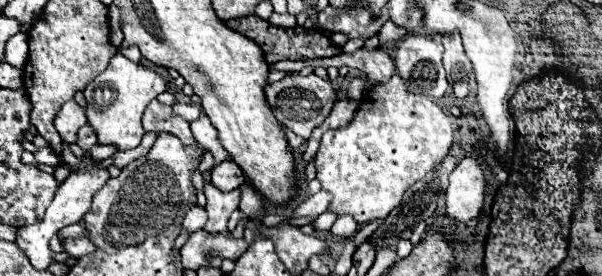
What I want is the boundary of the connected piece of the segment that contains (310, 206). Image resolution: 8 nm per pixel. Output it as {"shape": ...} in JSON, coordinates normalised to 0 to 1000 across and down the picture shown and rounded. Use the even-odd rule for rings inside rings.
{"shape":[[[532,688],[522,710],[515,710],[515,725],[498,739],[488,761],[488,783],[498,790],[502,768],[512,768],[512,783],[532,783],[535,768],[542,768],[542,746],[548,746],[548,703],[542,703],[542,688]]]}

